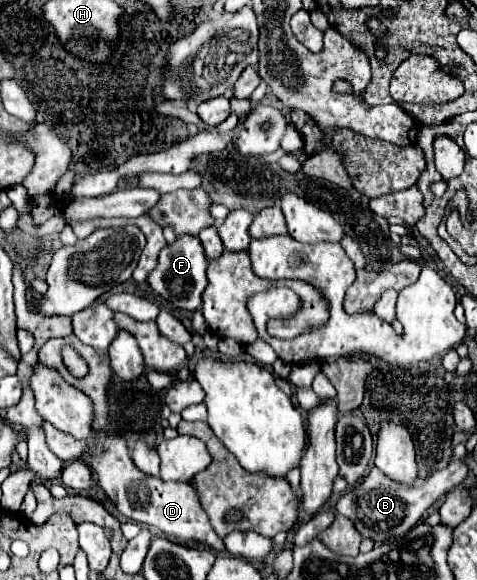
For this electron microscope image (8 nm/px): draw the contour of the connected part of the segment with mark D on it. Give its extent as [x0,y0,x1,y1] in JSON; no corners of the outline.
[39,336,225,552]

